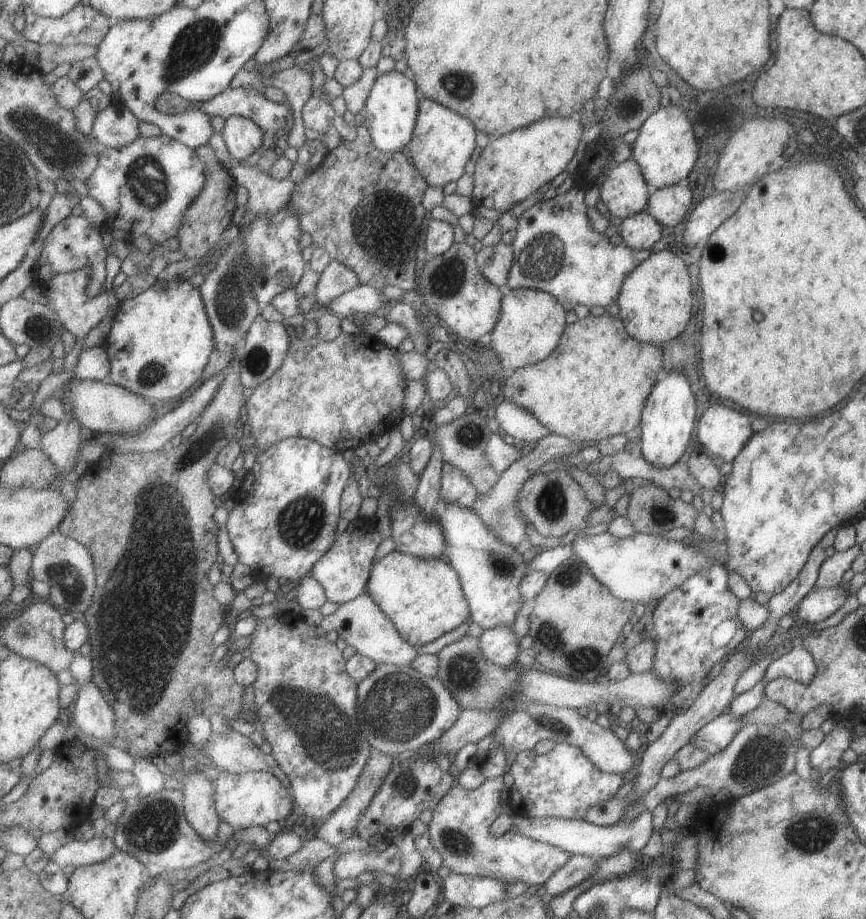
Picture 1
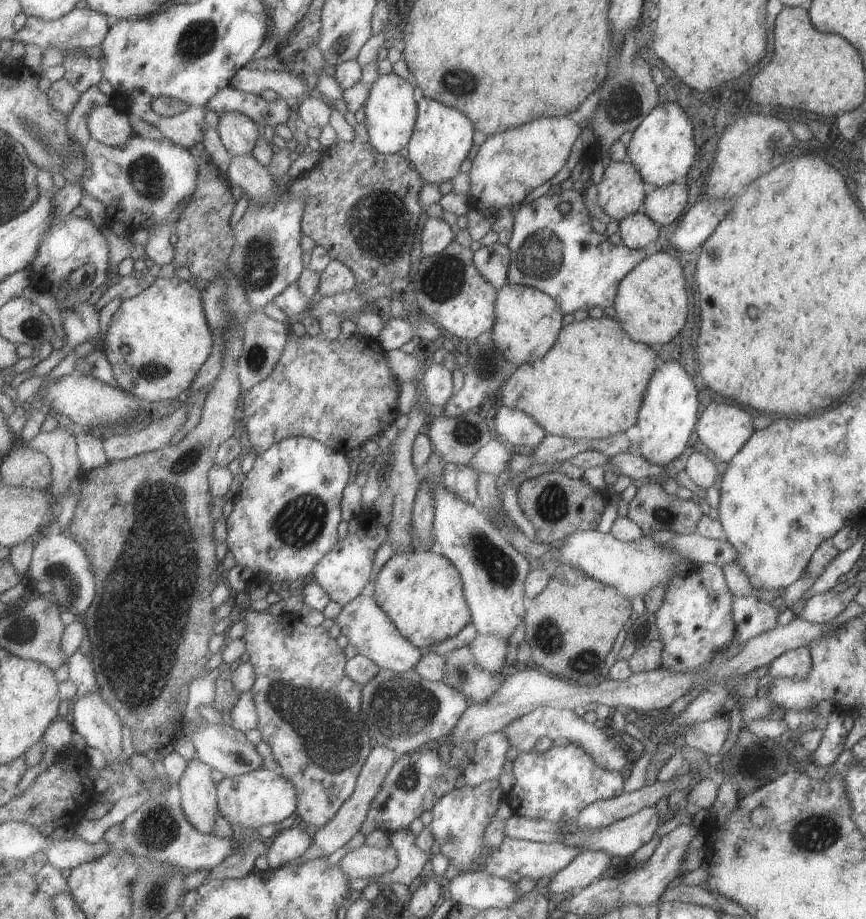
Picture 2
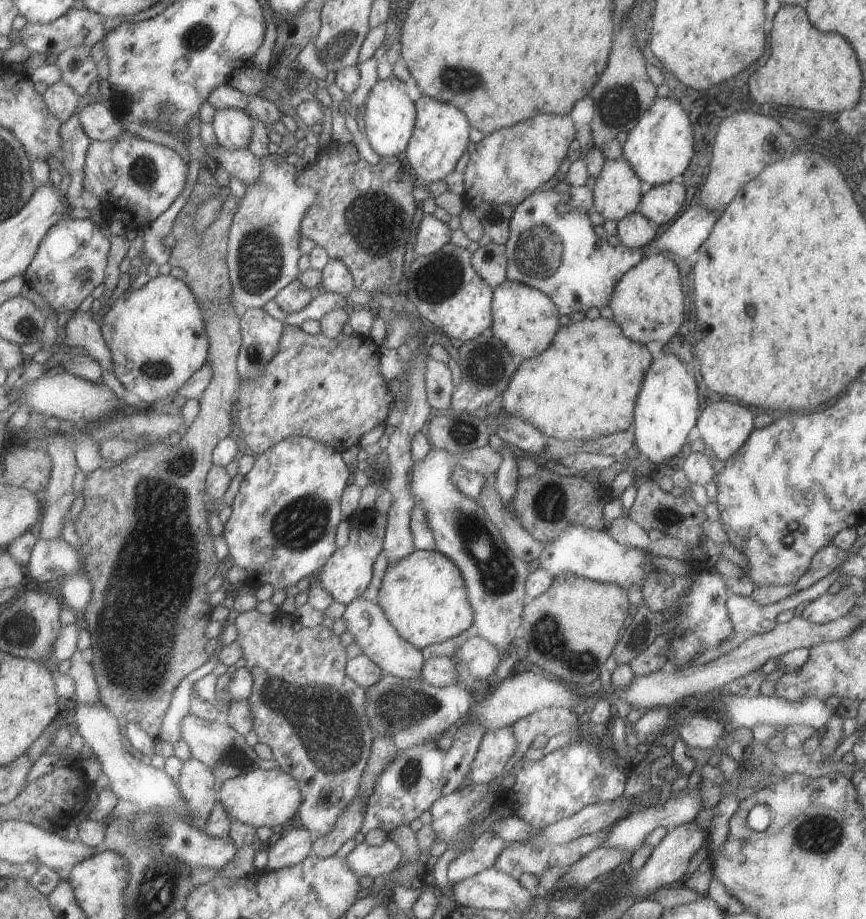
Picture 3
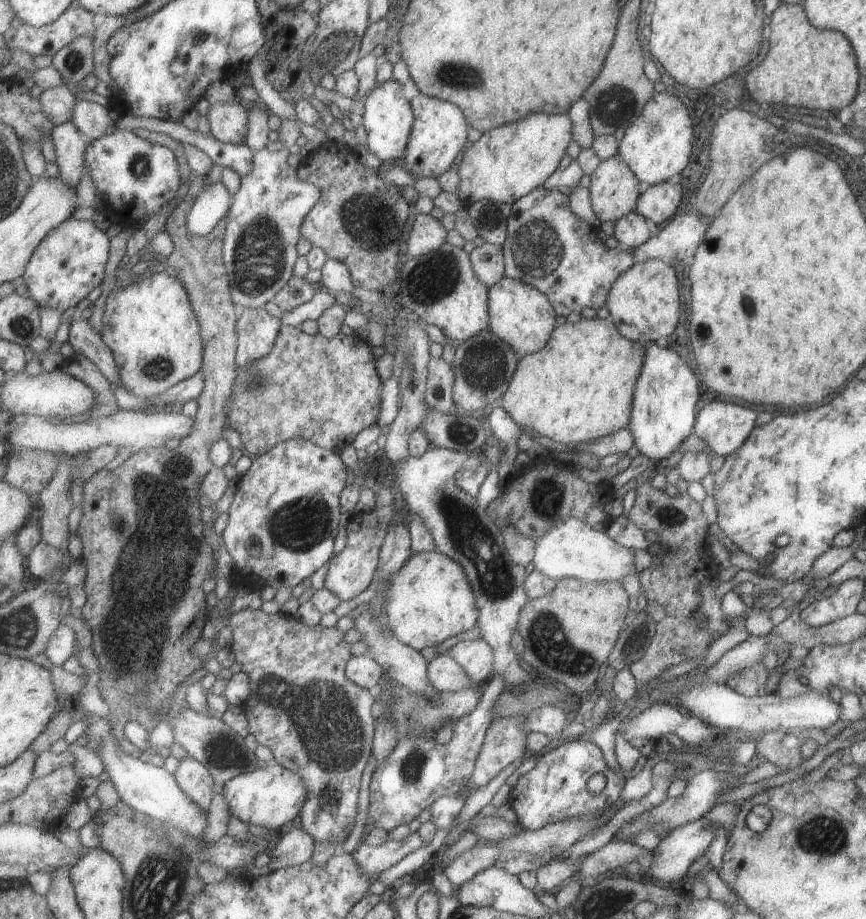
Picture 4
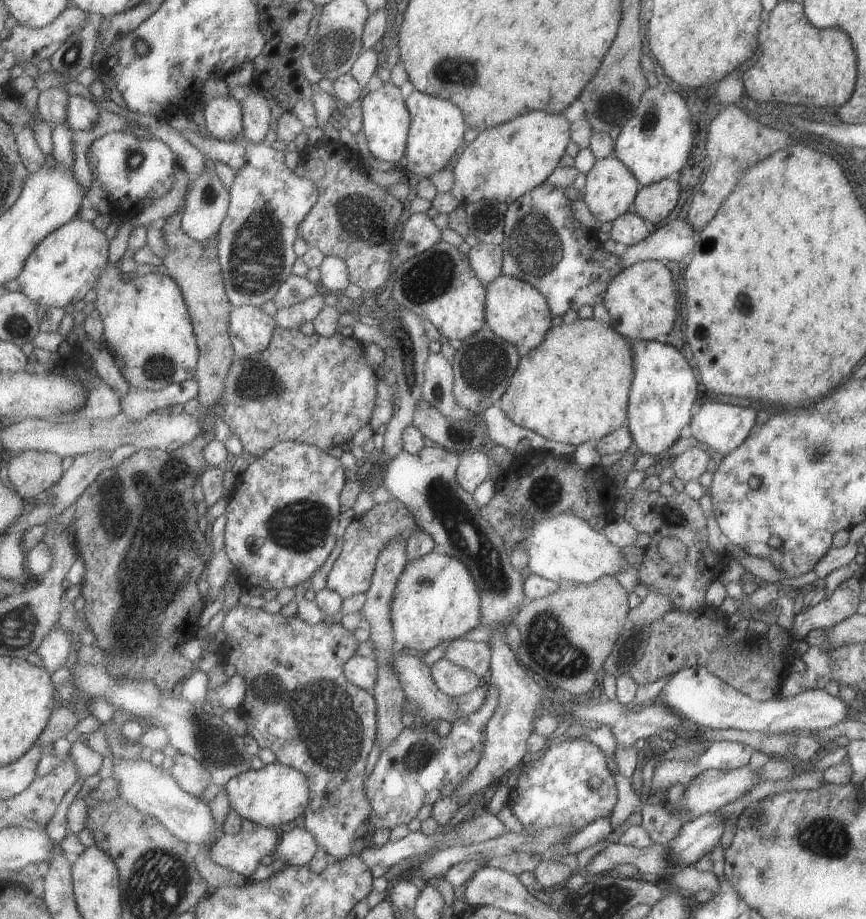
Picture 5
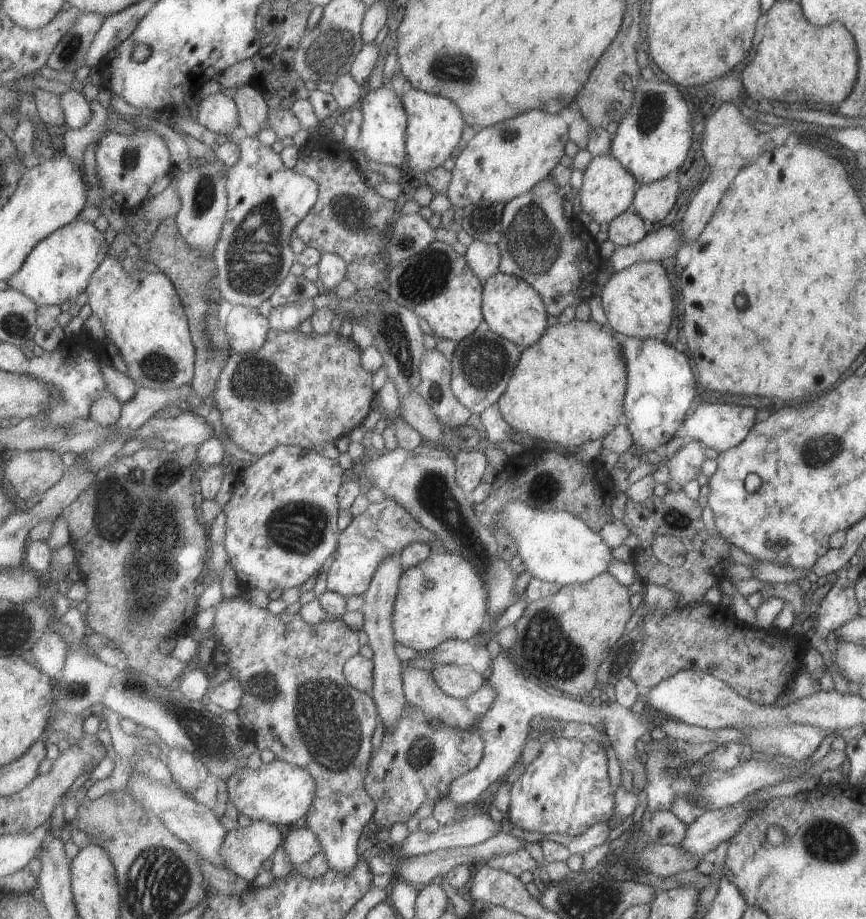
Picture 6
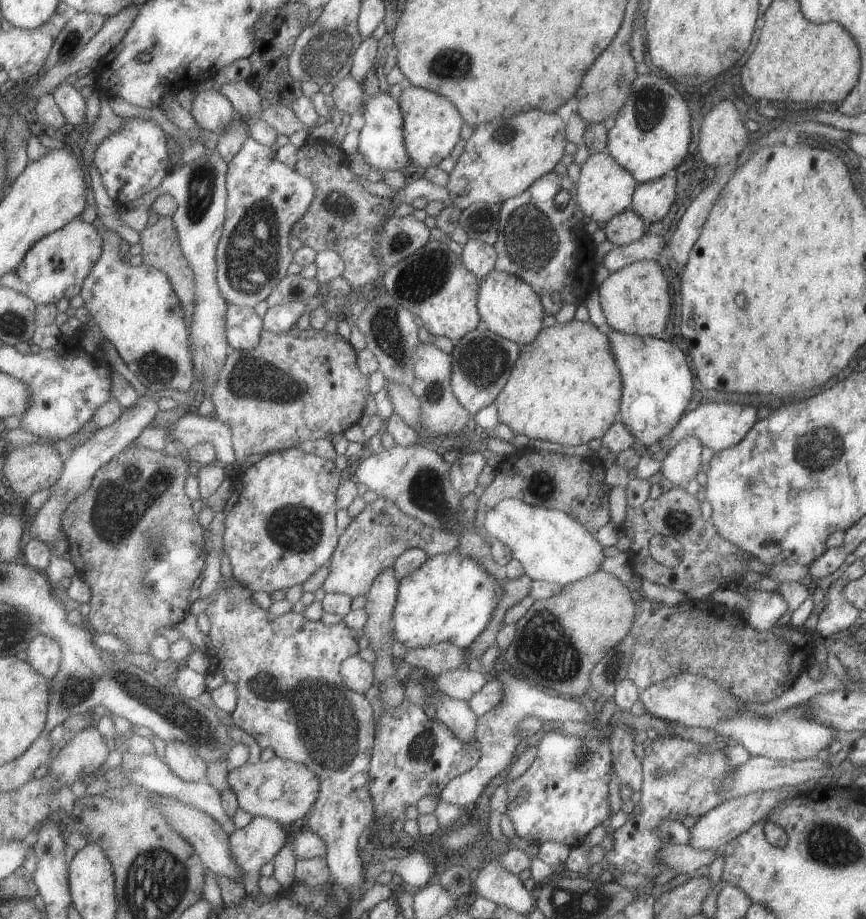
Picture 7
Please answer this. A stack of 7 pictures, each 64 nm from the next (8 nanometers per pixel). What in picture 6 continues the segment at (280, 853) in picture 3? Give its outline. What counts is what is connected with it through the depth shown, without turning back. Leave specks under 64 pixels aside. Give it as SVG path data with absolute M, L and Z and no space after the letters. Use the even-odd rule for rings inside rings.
M290 827L285 838L284 848L289 852L289 856L291 856L291 862L296 866L309 863L311 858L314 858L319 852L324 852L323 842L308 827Z

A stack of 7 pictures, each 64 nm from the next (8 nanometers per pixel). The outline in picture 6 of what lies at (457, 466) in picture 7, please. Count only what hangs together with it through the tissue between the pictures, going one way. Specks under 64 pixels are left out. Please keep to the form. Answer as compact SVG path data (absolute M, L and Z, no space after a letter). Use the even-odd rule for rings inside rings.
M458 450L454 452L457 459L455 478L459 486L467 494L471 494L479 484L486 480L485 470L489 466L489 460L484 452Z

